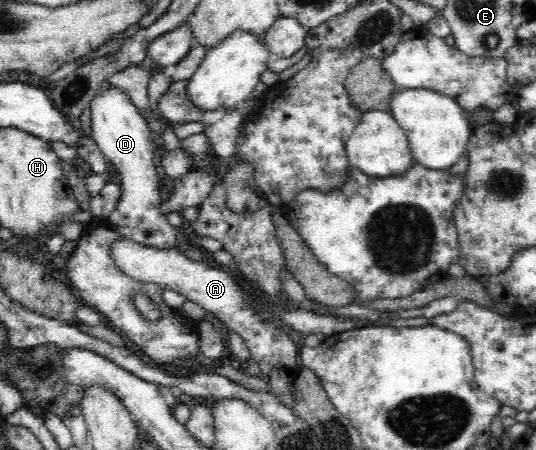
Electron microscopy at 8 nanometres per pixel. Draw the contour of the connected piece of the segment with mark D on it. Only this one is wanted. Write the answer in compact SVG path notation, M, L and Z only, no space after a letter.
M105 80L94 92L88 108L92 121L91 138L96 142L109 166L119 174L120 199L117 206L109 213L107 221L120 229L125 238L139 244L161 250L176 247L177 238L182 232L161 214L159 181L162 175L157 162L158 146L147 122L129 96Z

